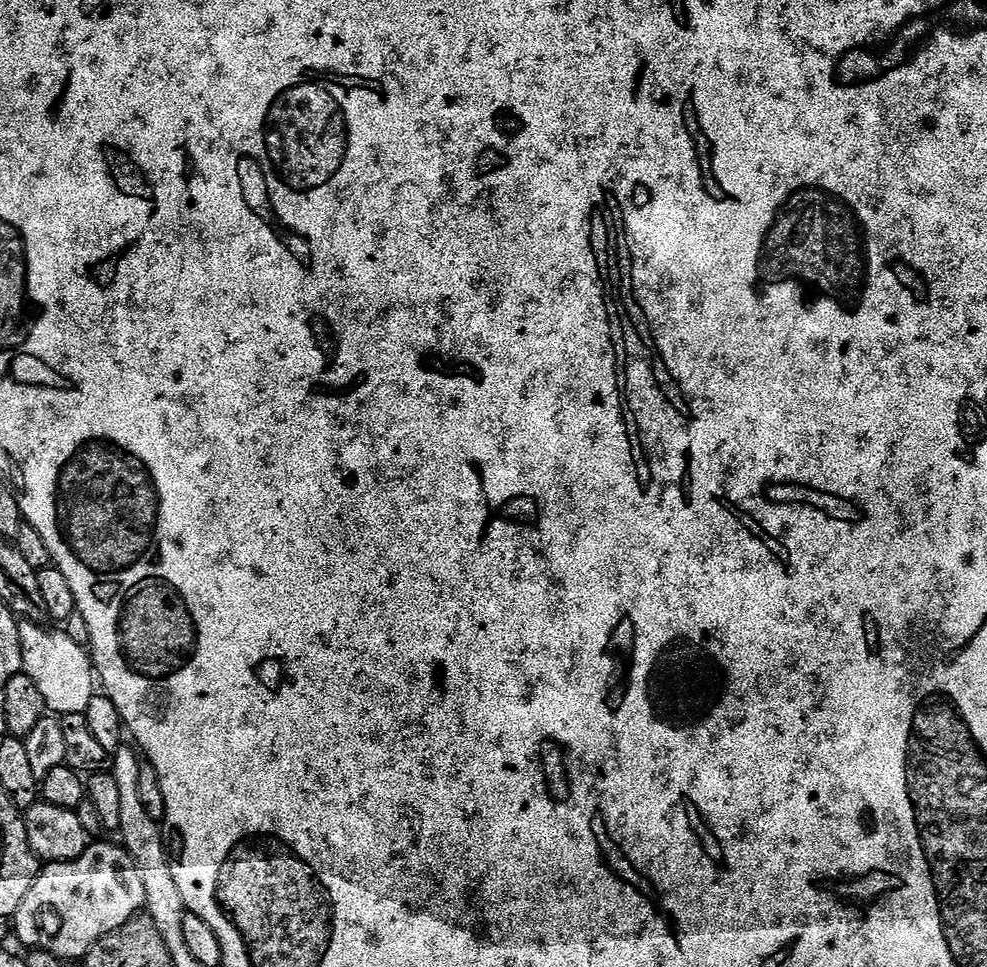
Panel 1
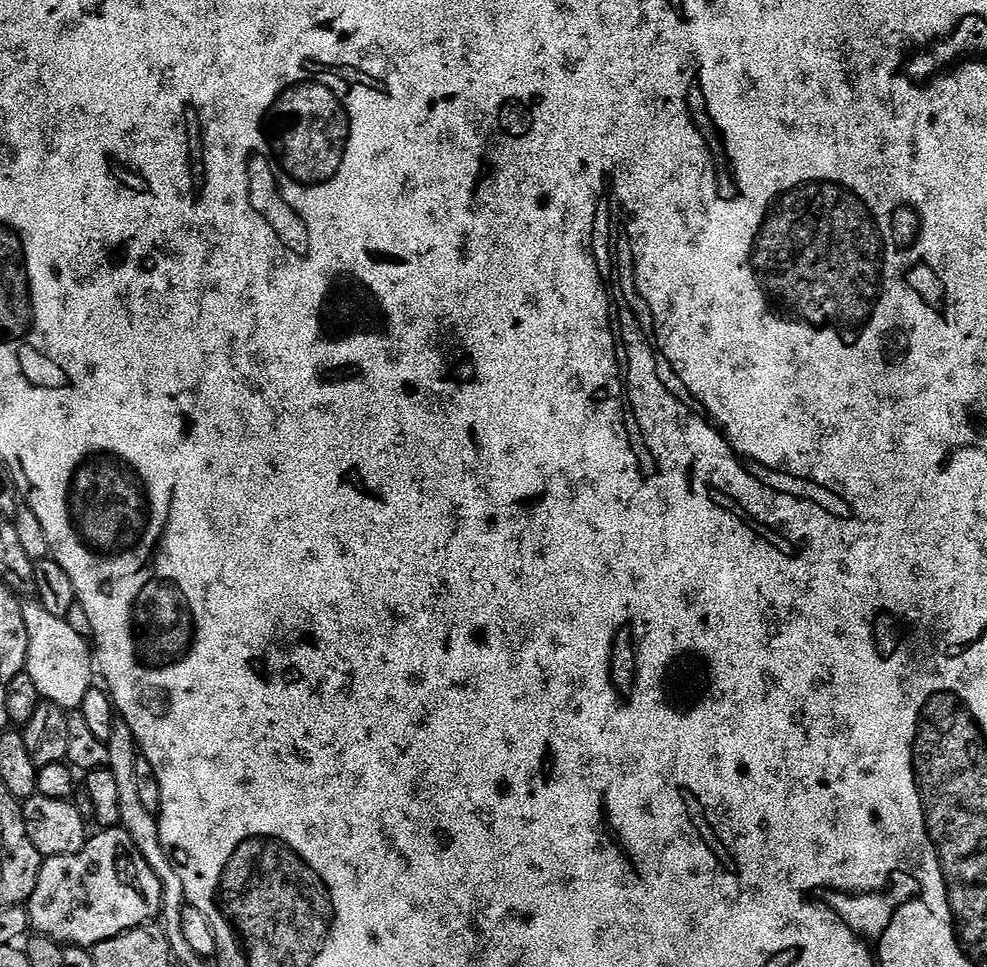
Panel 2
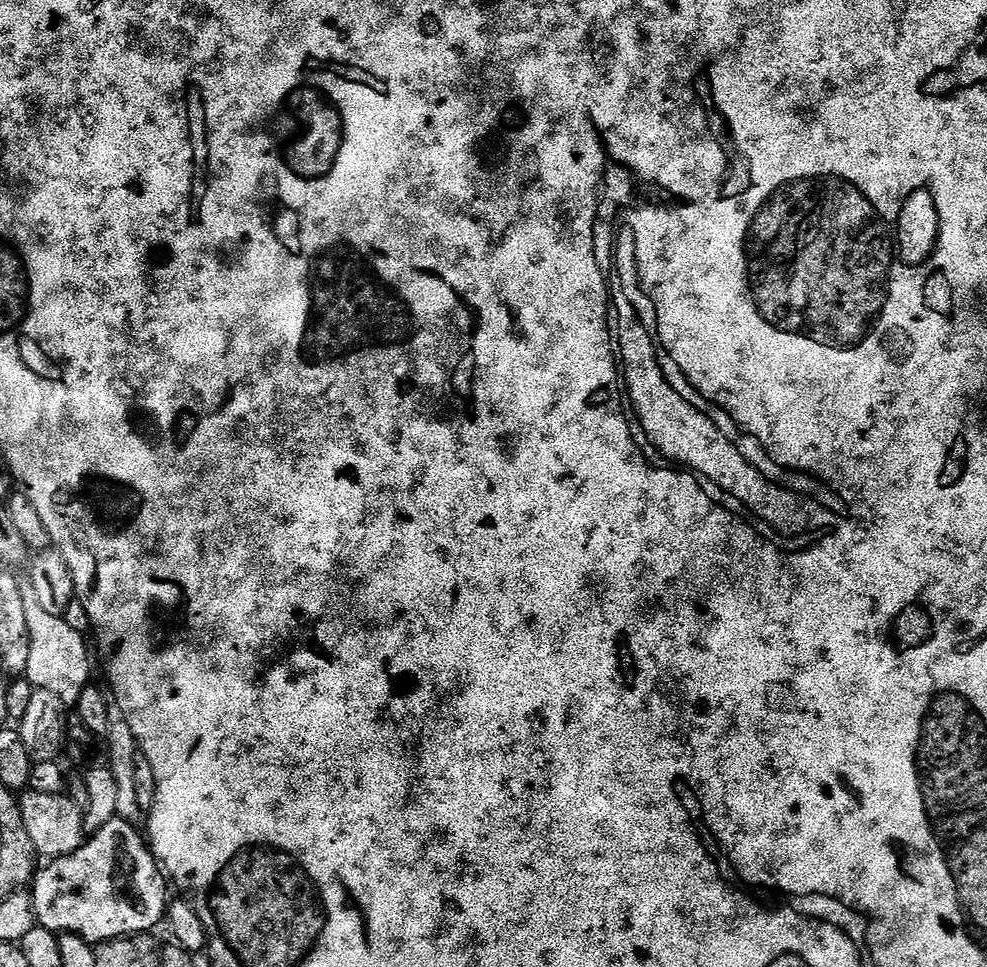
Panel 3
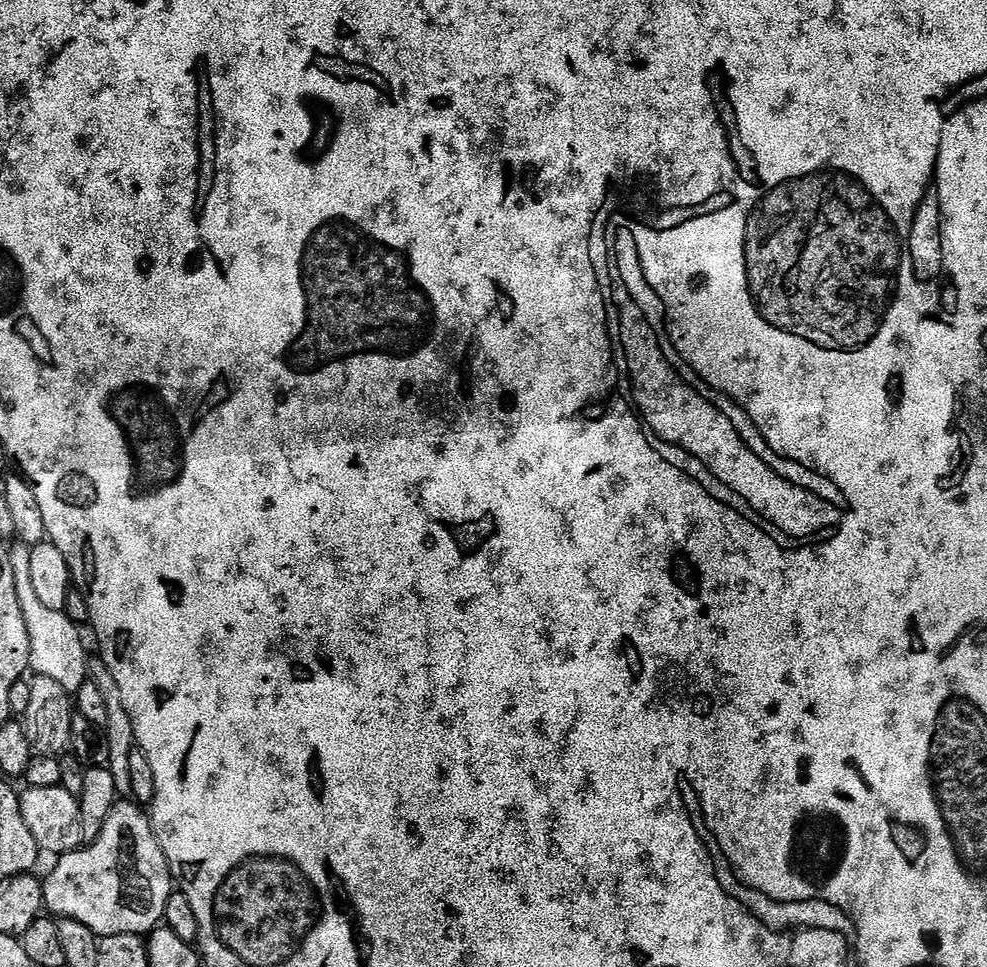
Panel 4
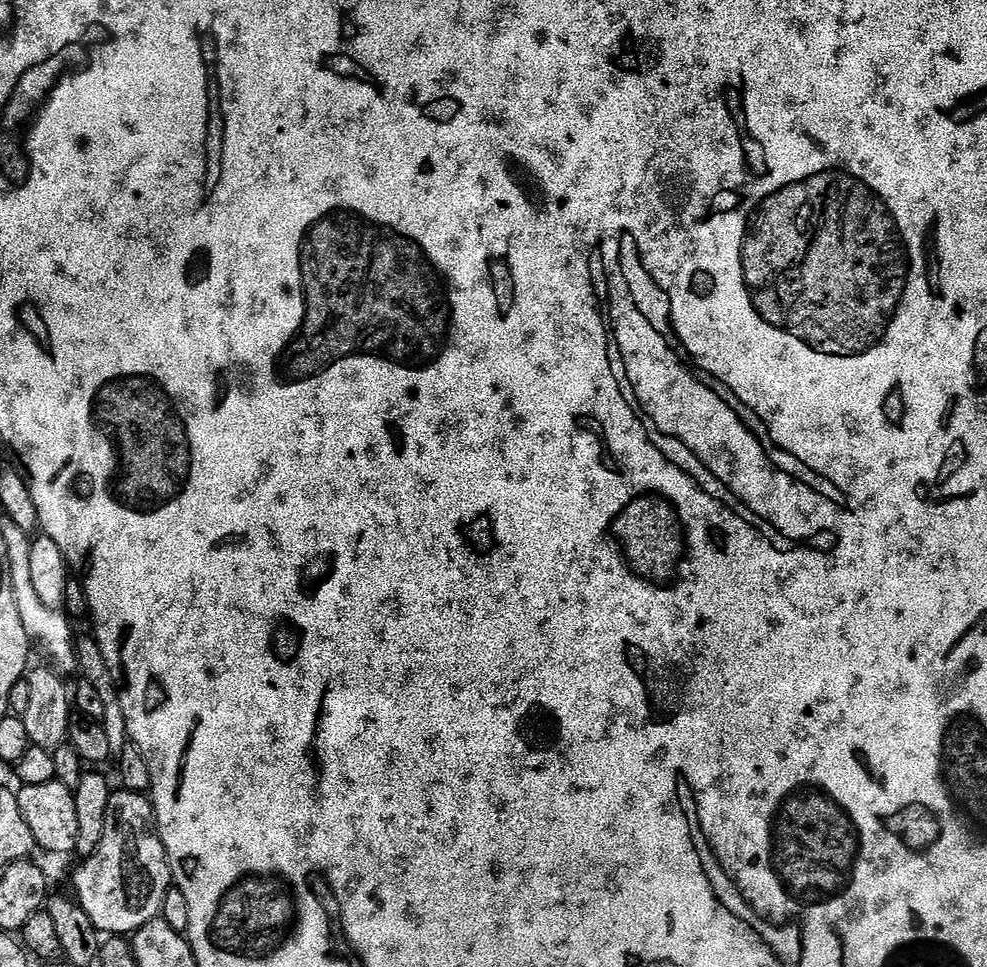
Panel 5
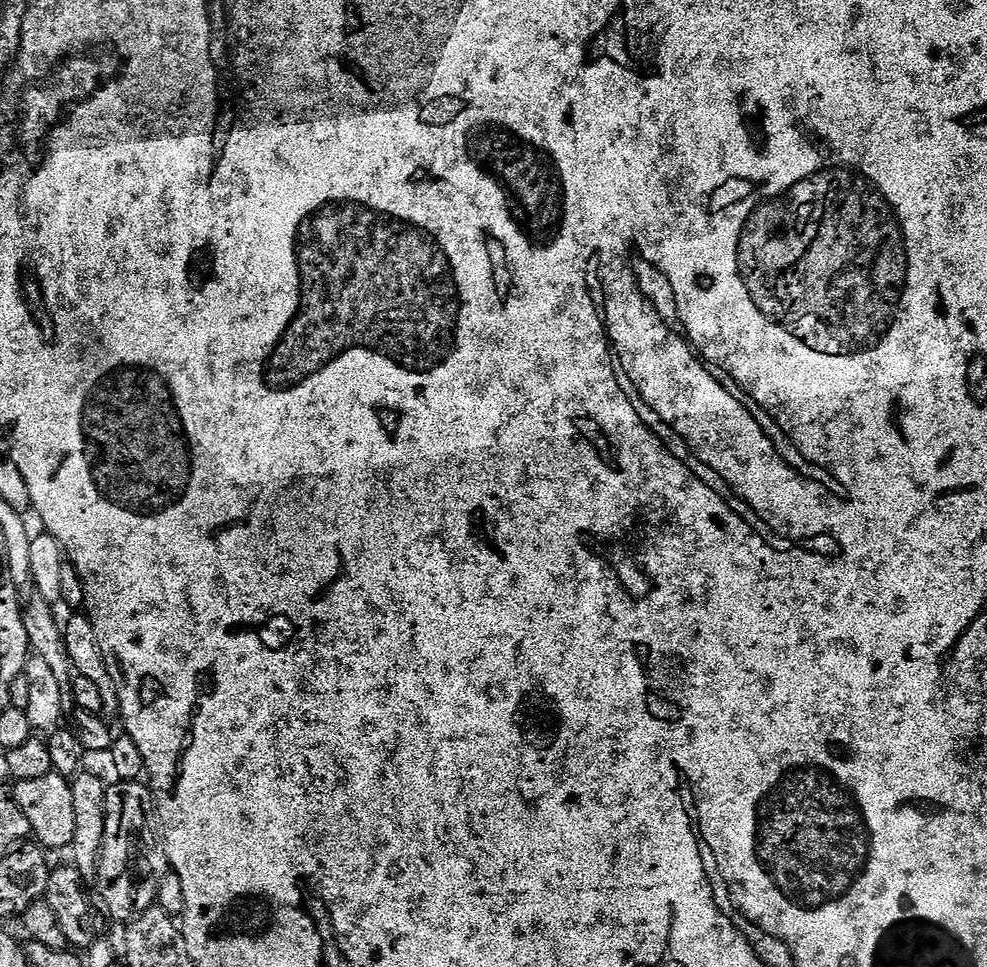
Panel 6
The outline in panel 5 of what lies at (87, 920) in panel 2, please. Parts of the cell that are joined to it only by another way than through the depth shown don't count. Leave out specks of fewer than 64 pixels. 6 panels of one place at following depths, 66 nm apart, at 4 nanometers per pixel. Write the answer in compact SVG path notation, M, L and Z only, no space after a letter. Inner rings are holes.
M125 787L113 791L106 810L106 830L102 830L102 842L92 851L91 856L80 863L84 864L78 865L72 876L71 891L76 903L82 910L86 910L86 918L94 922L96 931L101 934L127 937L146 926L146 922L157 919L162 902L174 884L168 855L154 827L151 799L143 792L131 792Z

